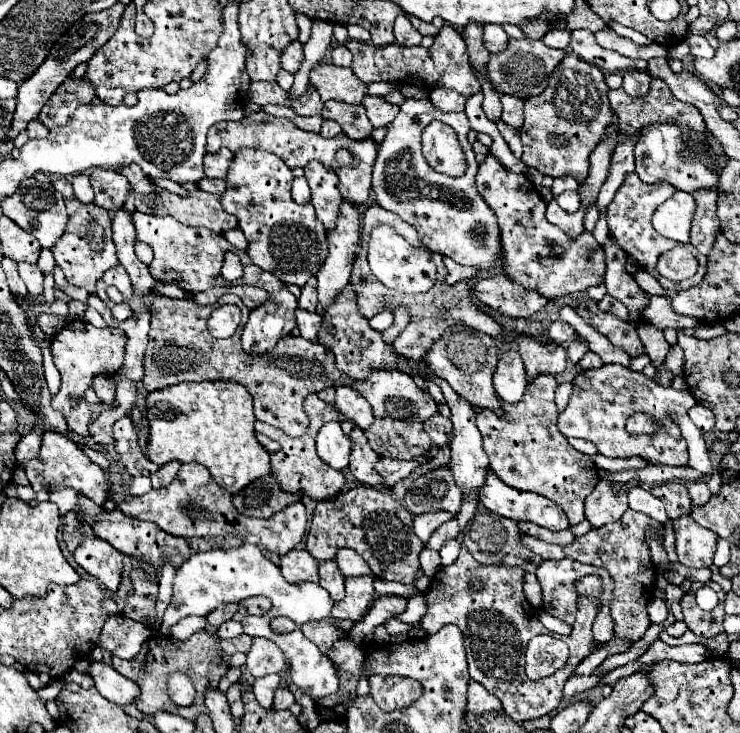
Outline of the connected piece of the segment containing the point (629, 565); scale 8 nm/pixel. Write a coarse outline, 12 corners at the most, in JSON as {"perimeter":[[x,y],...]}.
{"perimeter":[[627,510],[571,546],[525,536],[543,560],[573,558],[615,580],[615,634],[635,642],[651,626],[655,570],[645,528]]}

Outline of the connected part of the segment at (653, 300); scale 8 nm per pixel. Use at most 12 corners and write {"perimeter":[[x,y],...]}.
{"perimeter":[[647,294],[641,318],[665,328],[695,328],[697,318],[677,314],[669,298]]}

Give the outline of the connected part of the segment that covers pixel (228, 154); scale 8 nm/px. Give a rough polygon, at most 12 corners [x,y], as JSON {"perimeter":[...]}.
{"perimeter":[[221,148],[205,154],[205,176],[225,178],[233,152]]}

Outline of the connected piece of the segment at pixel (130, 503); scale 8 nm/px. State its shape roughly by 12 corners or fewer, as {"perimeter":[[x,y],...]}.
{"perimeter":[[201,464],[117,506],[173,536],[237,536],[279,556],[305,536],[295,502],[237,512]]}

